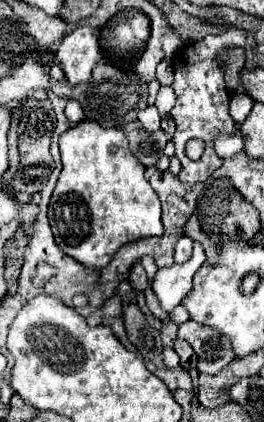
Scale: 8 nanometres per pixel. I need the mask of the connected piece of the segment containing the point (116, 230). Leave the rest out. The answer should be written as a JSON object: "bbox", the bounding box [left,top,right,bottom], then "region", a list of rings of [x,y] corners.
{"bbox":[49,120,161,268],"region":[[[83,120],[59,136],[63,170],[49,202],[49,224],[57,246],[83,266],[105,268],[115,252],[133,240],[161,236],[161,202],[145,178],[145,166],[129,152],[129,140],[121,128],[103,128],[93,120]]]}

